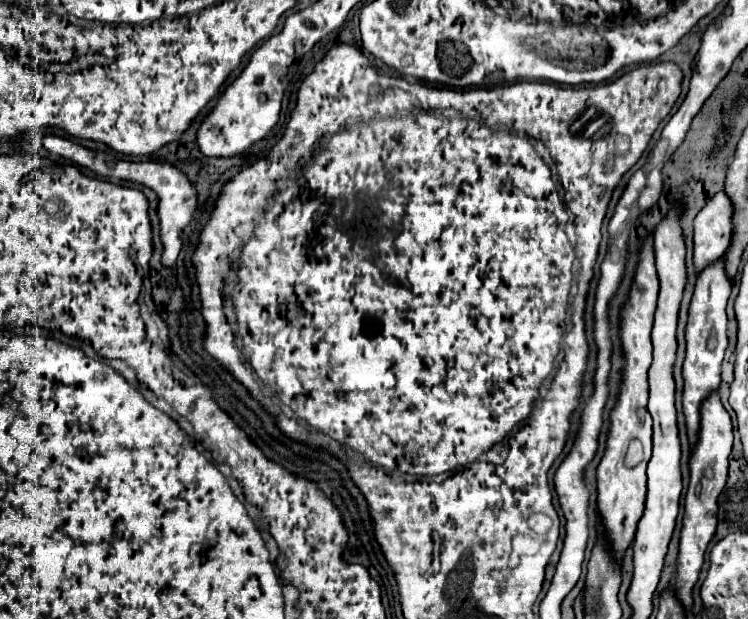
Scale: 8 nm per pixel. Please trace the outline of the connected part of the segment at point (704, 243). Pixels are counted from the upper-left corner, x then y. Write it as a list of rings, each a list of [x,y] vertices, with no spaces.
[[[722,190],[722,192],[716,192],[716,196],[712,196],[712,200],[708,200],[708,204],[694,218],[694,264],[696,264],[696,270],[700,272],[712,260],[720,258],[726,252],[730,238],[732,238],[732,202],[728,200],[728,194]]]

